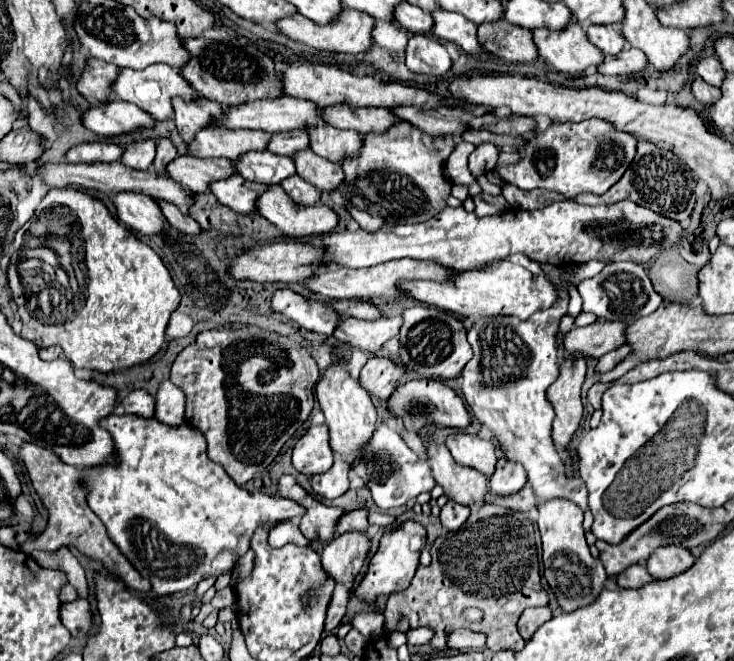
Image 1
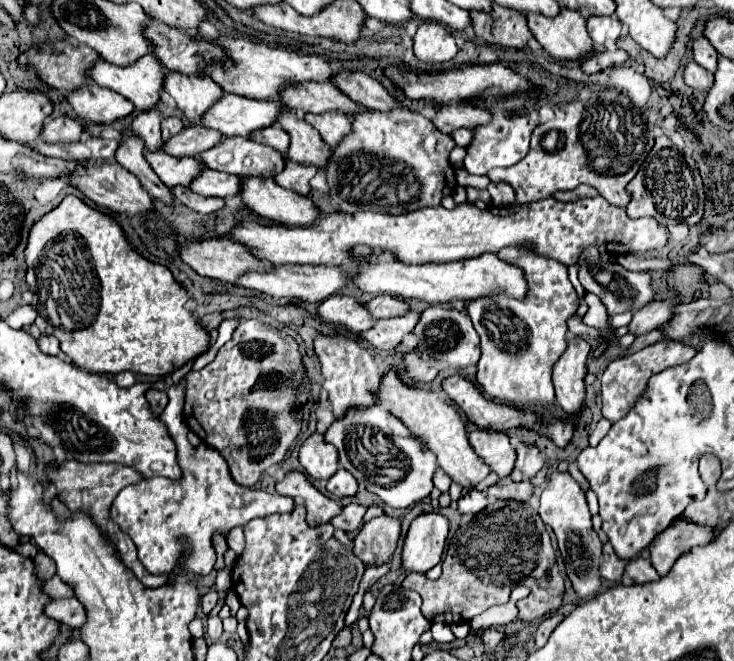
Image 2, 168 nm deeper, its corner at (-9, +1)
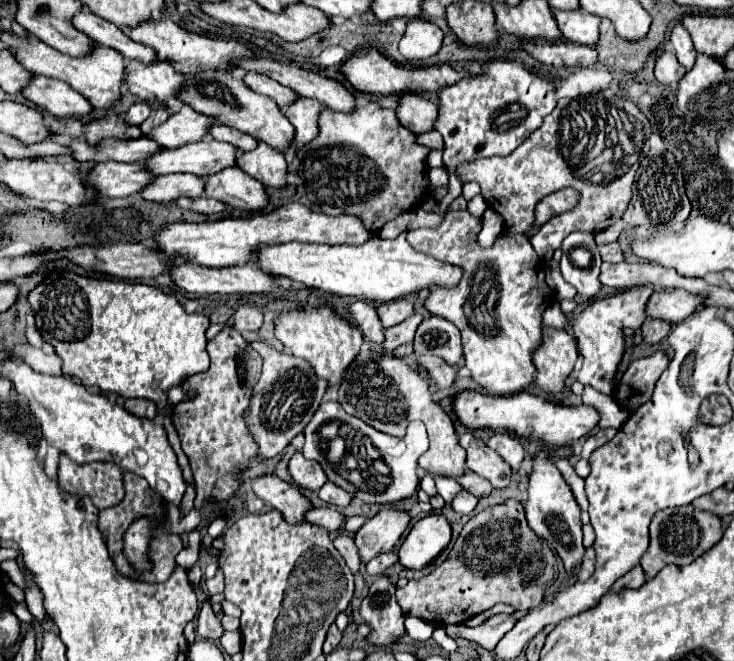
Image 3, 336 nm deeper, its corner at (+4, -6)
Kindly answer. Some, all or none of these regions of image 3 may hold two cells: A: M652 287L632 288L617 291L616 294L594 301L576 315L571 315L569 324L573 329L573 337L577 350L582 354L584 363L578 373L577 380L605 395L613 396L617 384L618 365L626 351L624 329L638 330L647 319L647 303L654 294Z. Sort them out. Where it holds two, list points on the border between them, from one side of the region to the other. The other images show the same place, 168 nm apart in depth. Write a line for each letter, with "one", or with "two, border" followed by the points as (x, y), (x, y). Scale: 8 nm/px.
A: one

